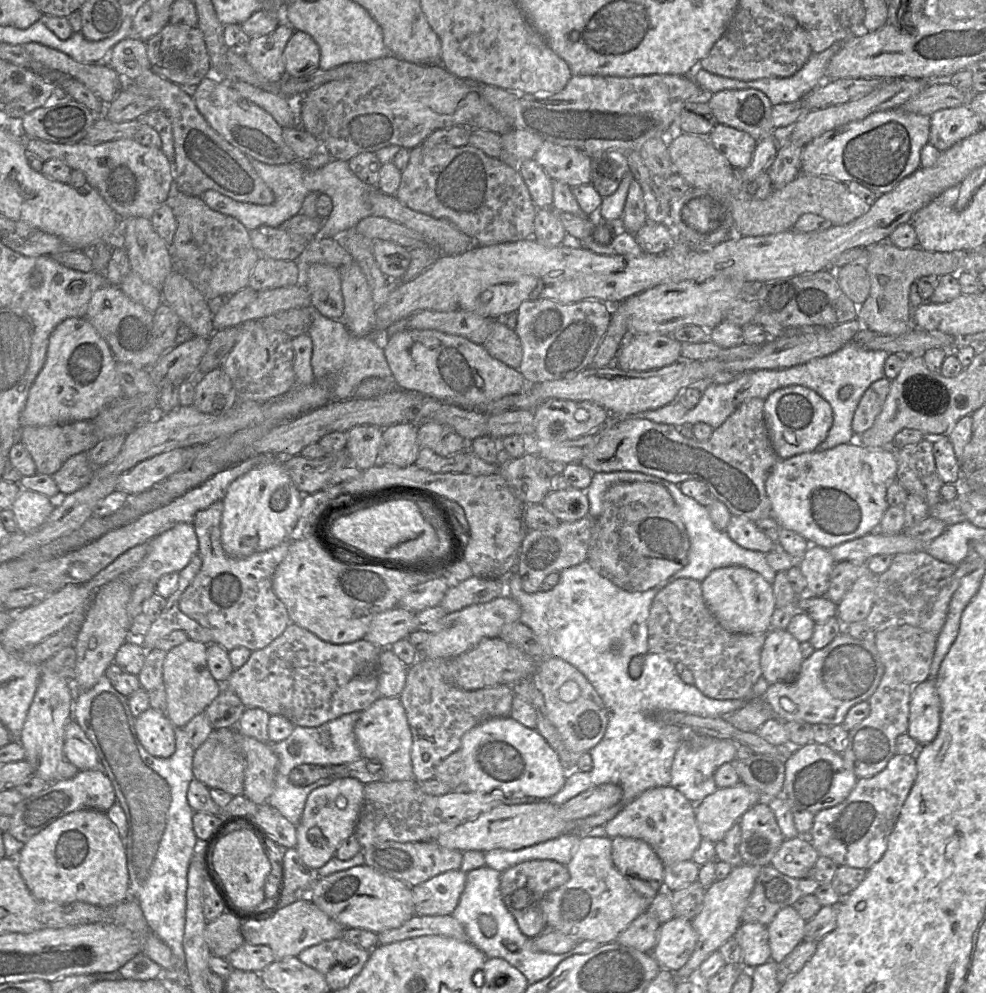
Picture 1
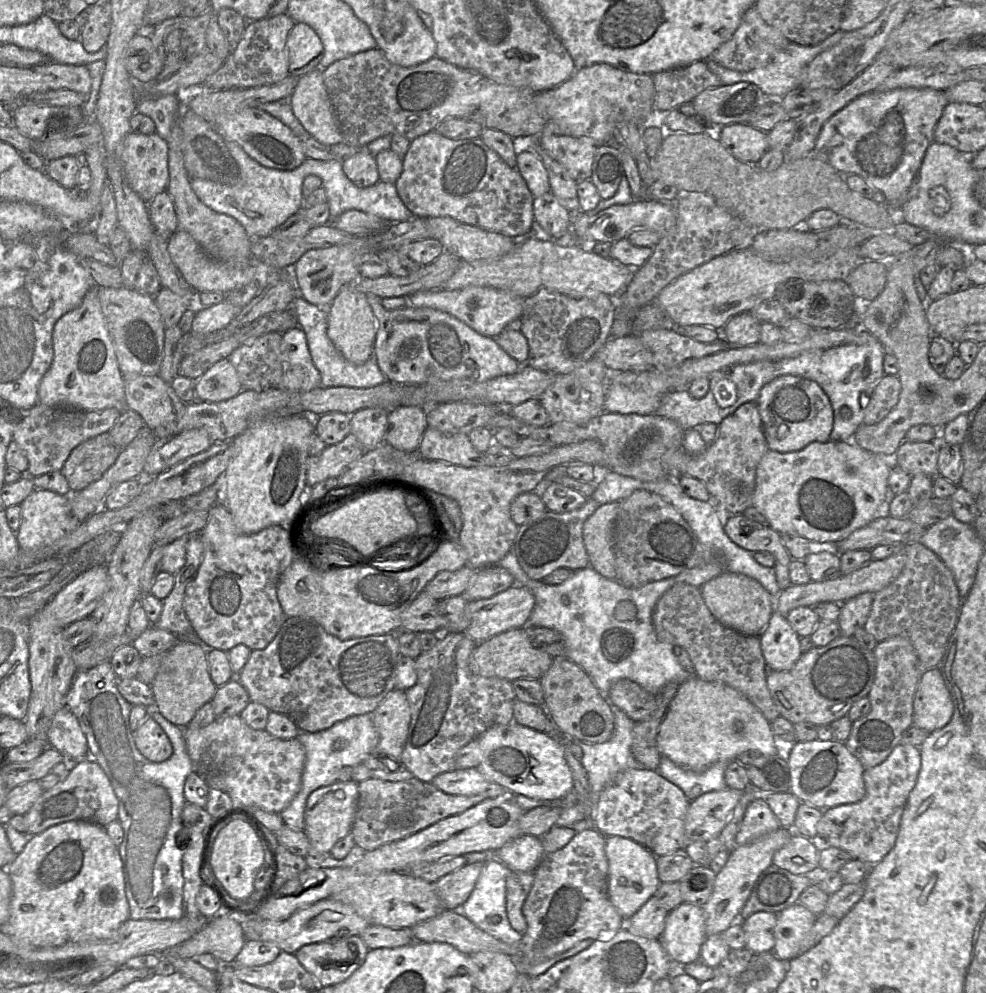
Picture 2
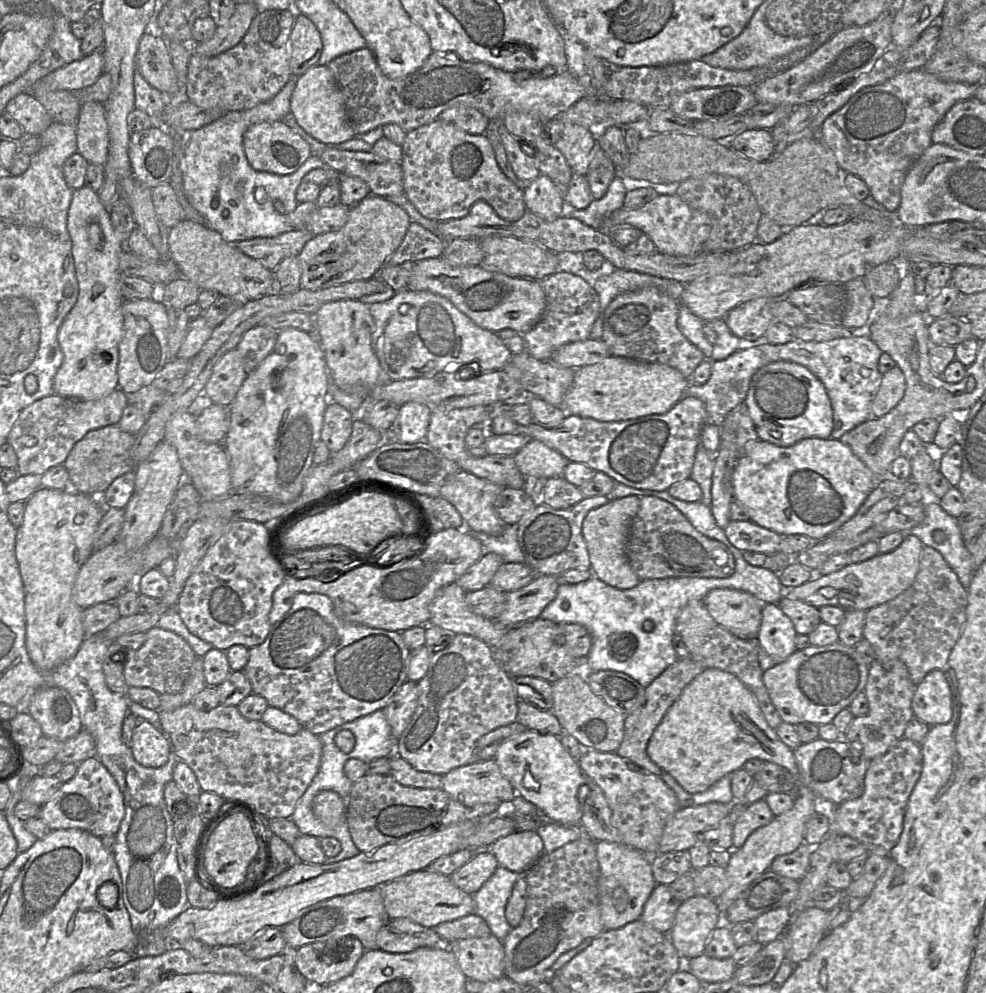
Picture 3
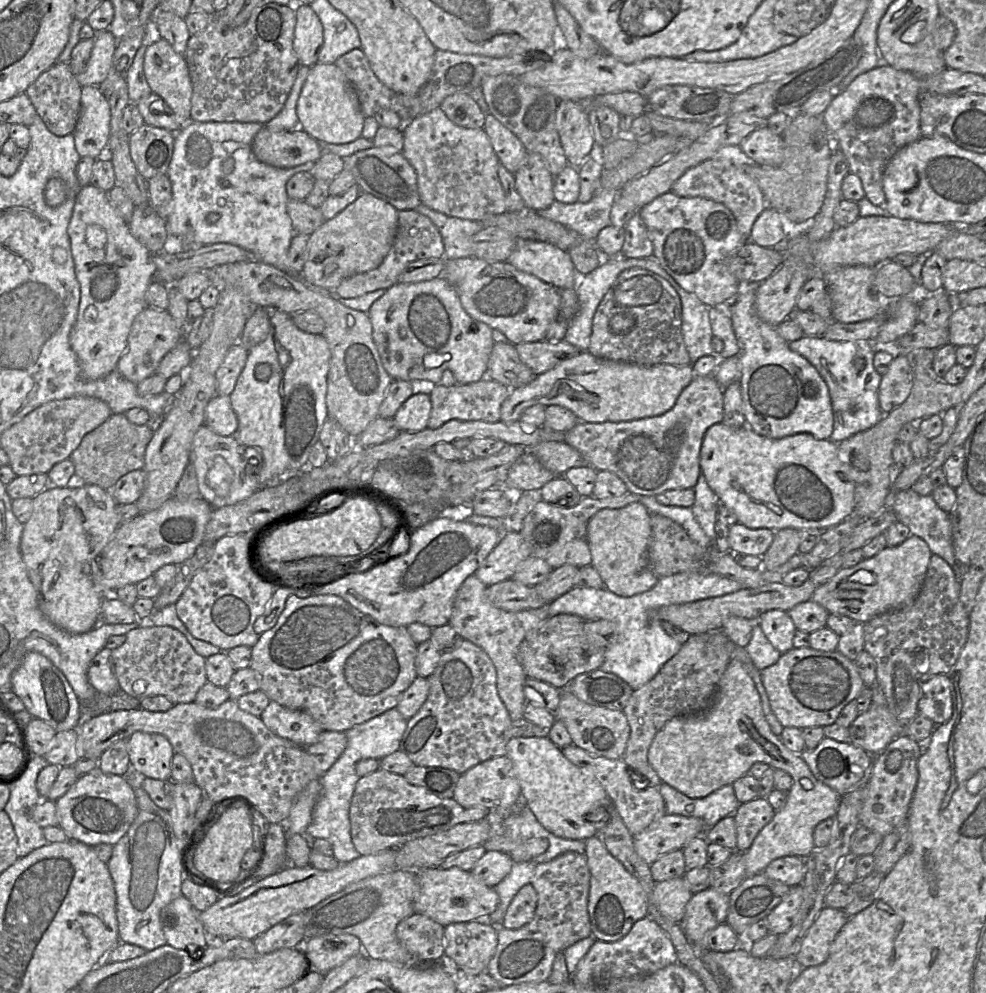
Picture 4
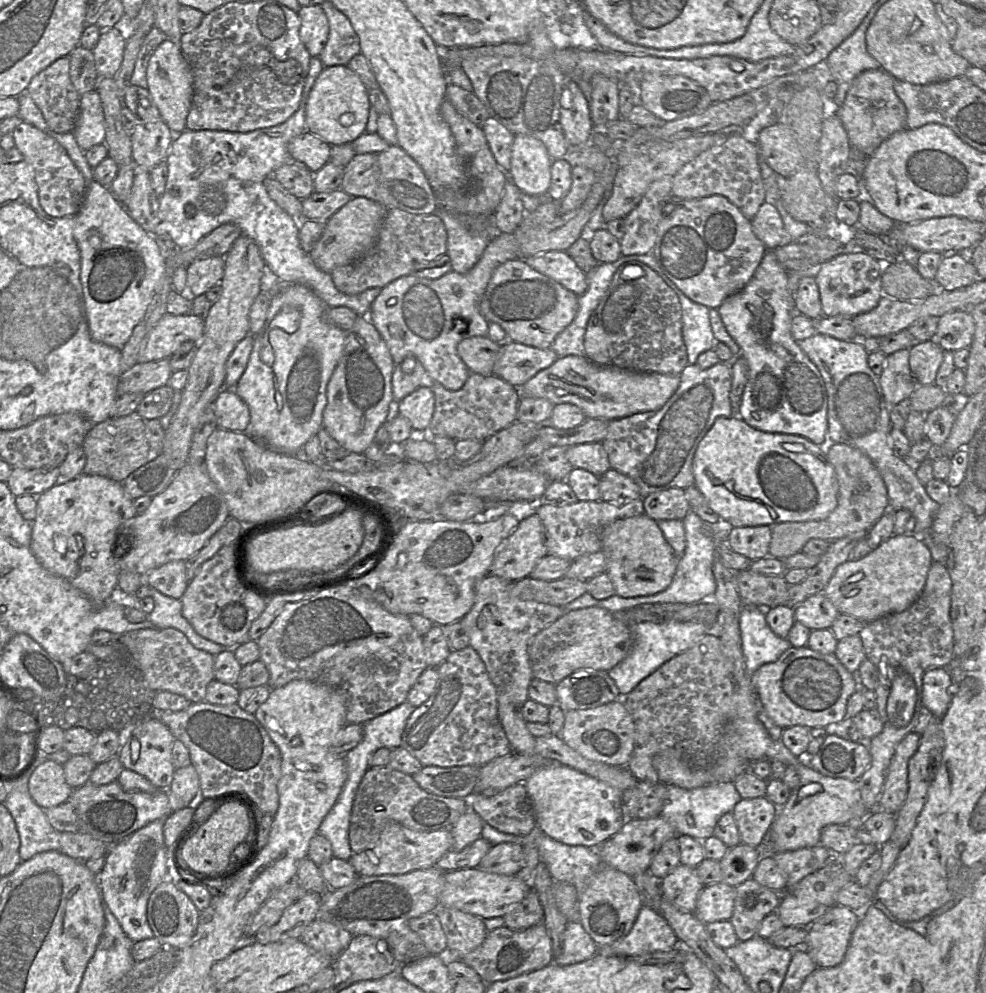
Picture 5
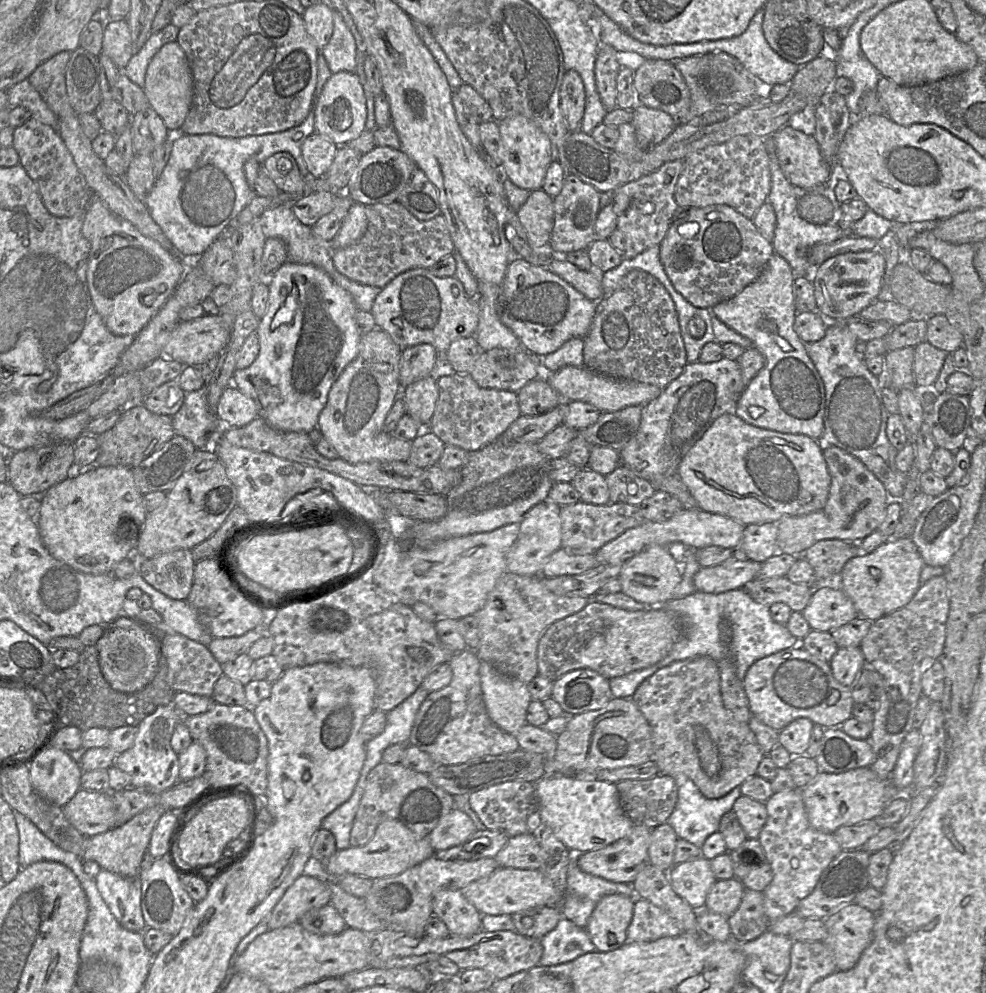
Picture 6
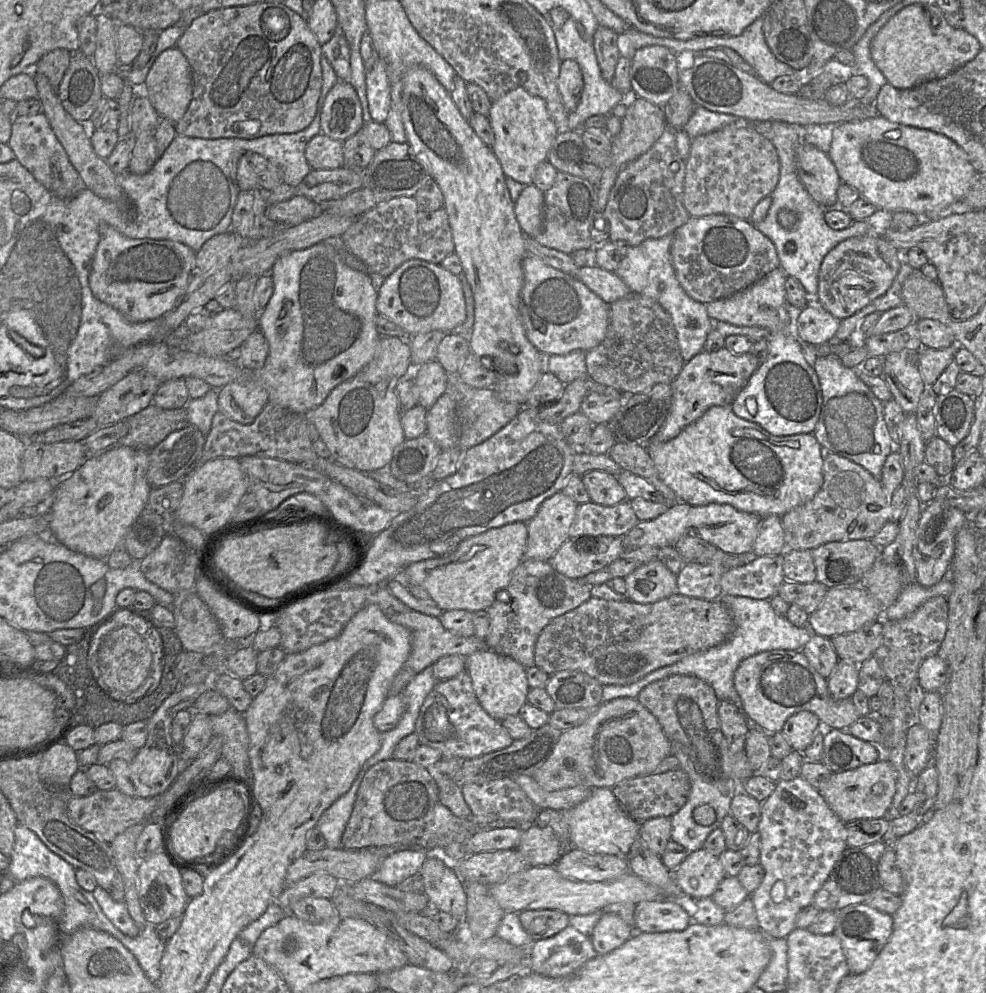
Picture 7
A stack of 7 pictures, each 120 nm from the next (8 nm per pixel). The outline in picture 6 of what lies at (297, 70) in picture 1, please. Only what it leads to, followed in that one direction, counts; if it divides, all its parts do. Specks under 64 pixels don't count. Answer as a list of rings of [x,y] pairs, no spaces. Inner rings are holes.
[[[323,1],[306,8],[302,16],[309,36],[314,40],[320,50],[329,43],[332,37],[334,30],[333,11]]]

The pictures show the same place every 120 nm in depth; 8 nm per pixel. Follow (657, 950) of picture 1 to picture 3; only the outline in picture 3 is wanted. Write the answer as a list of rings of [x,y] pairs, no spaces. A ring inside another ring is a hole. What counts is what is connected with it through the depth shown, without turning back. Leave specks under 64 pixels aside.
[[[696,895],[681,903],[667,935],[685,962],[705,953],[706,943],[722,922],[717,900]]]

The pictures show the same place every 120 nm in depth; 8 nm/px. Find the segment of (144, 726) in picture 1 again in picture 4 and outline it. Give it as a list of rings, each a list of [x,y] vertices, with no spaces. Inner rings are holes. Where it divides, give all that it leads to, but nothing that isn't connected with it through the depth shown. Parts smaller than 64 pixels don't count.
[[[137,731],[128,739],[131,767],[147,778],[171,779],[174,750],[169,740],[158,733]]]

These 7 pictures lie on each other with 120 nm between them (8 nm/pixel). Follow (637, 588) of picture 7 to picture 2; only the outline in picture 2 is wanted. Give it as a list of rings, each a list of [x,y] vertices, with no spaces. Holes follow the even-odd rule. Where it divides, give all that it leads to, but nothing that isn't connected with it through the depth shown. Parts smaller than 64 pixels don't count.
[[[620,502],[600,505],[583,524],[583,542],[590,567],[612,580],[617,577],[613,540],[619,508]]]

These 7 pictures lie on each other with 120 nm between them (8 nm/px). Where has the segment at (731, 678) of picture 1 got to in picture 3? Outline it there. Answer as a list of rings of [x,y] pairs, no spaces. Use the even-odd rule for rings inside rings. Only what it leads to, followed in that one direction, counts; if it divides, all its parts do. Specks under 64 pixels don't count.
[[[704,599],[690,600],[680,611],[676,622],[678,633],[688,651],[690,657],[701,664],[705,669],[721,669],[740,679],[756,696],[759,706],[770,727],[776,729],[782,722],[776,707],[772,703],[769,692],[763,682],[763,670],[761,669],[758,652],[760,649],[757,639],[745,640],[738,638],[719,625],[710,615]]]

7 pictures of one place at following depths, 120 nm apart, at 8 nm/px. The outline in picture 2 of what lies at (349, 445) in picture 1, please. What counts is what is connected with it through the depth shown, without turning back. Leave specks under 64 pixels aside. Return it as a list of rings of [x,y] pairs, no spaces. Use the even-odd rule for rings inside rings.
[[[380,407],[363,408],[351,415],[351,433],[365,451],[384,442],[389,410]]]

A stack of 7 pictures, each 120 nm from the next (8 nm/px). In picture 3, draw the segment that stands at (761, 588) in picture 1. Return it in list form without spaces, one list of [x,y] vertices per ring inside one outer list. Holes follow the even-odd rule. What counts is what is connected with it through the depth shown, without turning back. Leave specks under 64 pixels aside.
[[[719,588],[704,597],[712,618],[738,638],[755,640],[762,622],[764,603],[750,593]]]

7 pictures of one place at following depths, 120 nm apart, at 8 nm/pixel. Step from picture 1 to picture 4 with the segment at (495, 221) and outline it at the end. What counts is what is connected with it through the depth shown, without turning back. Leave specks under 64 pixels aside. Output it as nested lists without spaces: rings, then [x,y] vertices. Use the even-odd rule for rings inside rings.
[[[438,107],[405,123],[402,131],[402,154],[417,174],[418,192],[423,205],[447,216],[472,221],[484,221],[490,216],[507,212],[505,193],[498,175],[500,161],[483,128],[470,129],[458,126]]]

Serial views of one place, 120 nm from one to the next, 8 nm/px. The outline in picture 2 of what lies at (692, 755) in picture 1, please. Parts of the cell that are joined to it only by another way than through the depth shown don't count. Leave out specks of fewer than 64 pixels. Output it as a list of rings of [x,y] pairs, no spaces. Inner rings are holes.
[[[662,757],[658,772],[662,777],[678,786],[692,801],[705,793],[727,789],[725,772],[731,762],[719,761],[703,771],[696,772]]]

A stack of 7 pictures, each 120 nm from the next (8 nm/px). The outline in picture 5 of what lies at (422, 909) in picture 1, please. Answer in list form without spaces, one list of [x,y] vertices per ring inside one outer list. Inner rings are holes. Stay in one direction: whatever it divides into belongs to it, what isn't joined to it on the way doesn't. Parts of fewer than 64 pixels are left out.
[[[504,842],[492,845],[478,868],[494,874],[516,875],[523,867],[524,857],[523,846]]]

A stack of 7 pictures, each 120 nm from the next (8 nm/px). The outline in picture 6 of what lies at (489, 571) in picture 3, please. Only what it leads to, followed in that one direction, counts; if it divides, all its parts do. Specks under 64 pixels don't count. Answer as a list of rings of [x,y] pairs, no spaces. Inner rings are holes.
[[[545,501],[534,506],[520,522],[518,538],[507,553],[506,570],[521,576],[540,576],[549,557],[561,547],[561,506]]]

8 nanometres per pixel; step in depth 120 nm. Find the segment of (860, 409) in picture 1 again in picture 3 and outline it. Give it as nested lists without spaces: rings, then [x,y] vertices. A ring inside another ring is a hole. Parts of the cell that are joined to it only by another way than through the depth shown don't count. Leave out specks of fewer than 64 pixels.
[[[895,365],[882,375],[878,392],[871,404],[872,417],[882,417],[892,410],[904,396],[905,389],[905,376],[902,370]]]

